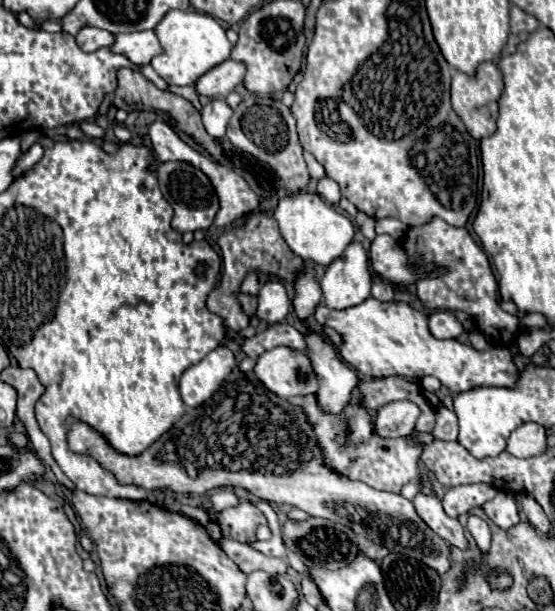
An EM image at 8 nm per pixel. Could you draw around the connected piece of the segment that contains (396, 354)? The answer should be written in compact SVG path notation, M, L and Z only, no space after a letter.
M369 297L363 303L341 311L327 309L325 303L319 303L315 319L341 335L341 359L365 377L381 379L399 375L419 381L425 375L433 375L453 393L469 391L473 387L513 387L517 381L519 369L515 367L509 349L497 347L477 351L469 343L461 343L457 339L437 339L429 331L427 313L413 309L403 301L385 303Z

